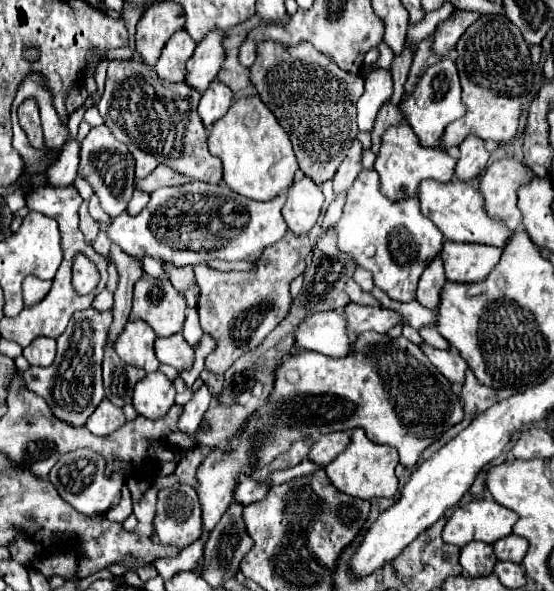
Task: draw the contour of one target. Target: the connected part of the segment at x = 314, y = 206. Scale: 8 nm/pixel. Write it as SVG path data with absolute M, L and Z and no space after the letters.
M307 177L293 183L287 189L287 203L283 207L283 217L295 235L305 235L317 223L321 213L323 193L321 189Z

